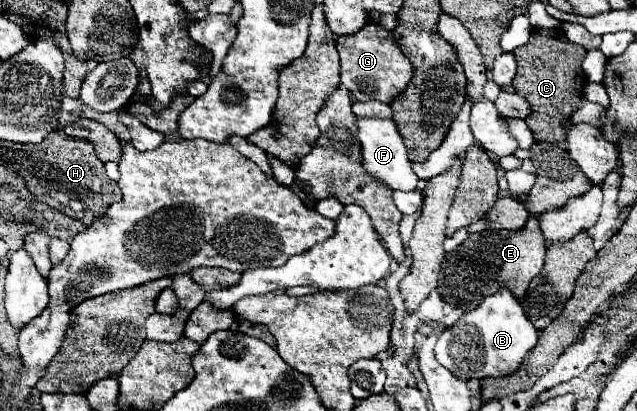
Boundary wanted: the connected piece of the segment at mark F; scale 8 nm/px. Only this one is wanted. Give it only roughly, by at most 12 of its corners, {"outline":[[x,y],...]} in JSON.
{"outline":[[357,117],[365,171],[413,191],[403,139],[391,119]]}

